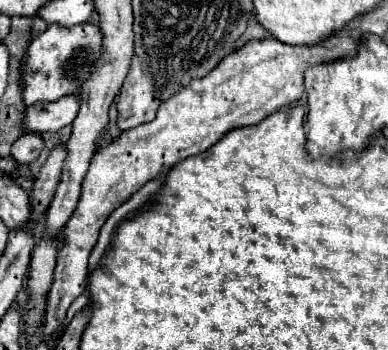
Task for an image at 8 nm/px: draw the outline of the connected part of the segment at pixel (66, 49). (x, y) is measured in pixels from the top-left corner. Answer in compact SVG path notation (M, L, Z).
M80 23L72 27L48 25L44 33L36 35L28 45L26 73L24 73L24 91L22 99L26 105L58 101L64 95L78 93L82 81L88 79L96 59L102 55L102 33L94 23Z

